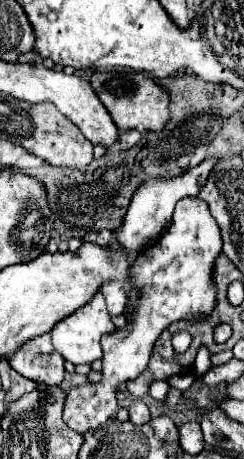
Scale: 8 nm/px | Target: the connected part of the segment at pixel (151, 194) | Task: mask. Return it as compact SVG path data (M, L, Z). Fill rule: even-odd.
M206 158L198 166L188 168L186 172L182 172L178 176L172 176L172 178L154 178L154 180L144 182L134 192L134 196L130 200L124 224L122 224L120 232L118 232L118 246L122 246L126 252L138 252L148 242L160 238L160 232L164 232L164 228L168 228L168 224L172 220L172 212L174 212L176 202L180 198L186 198L186 196L198 196L200 188L206 184L206 178L212 172L212 168L216 166L216 162L218 162L218 158Z

